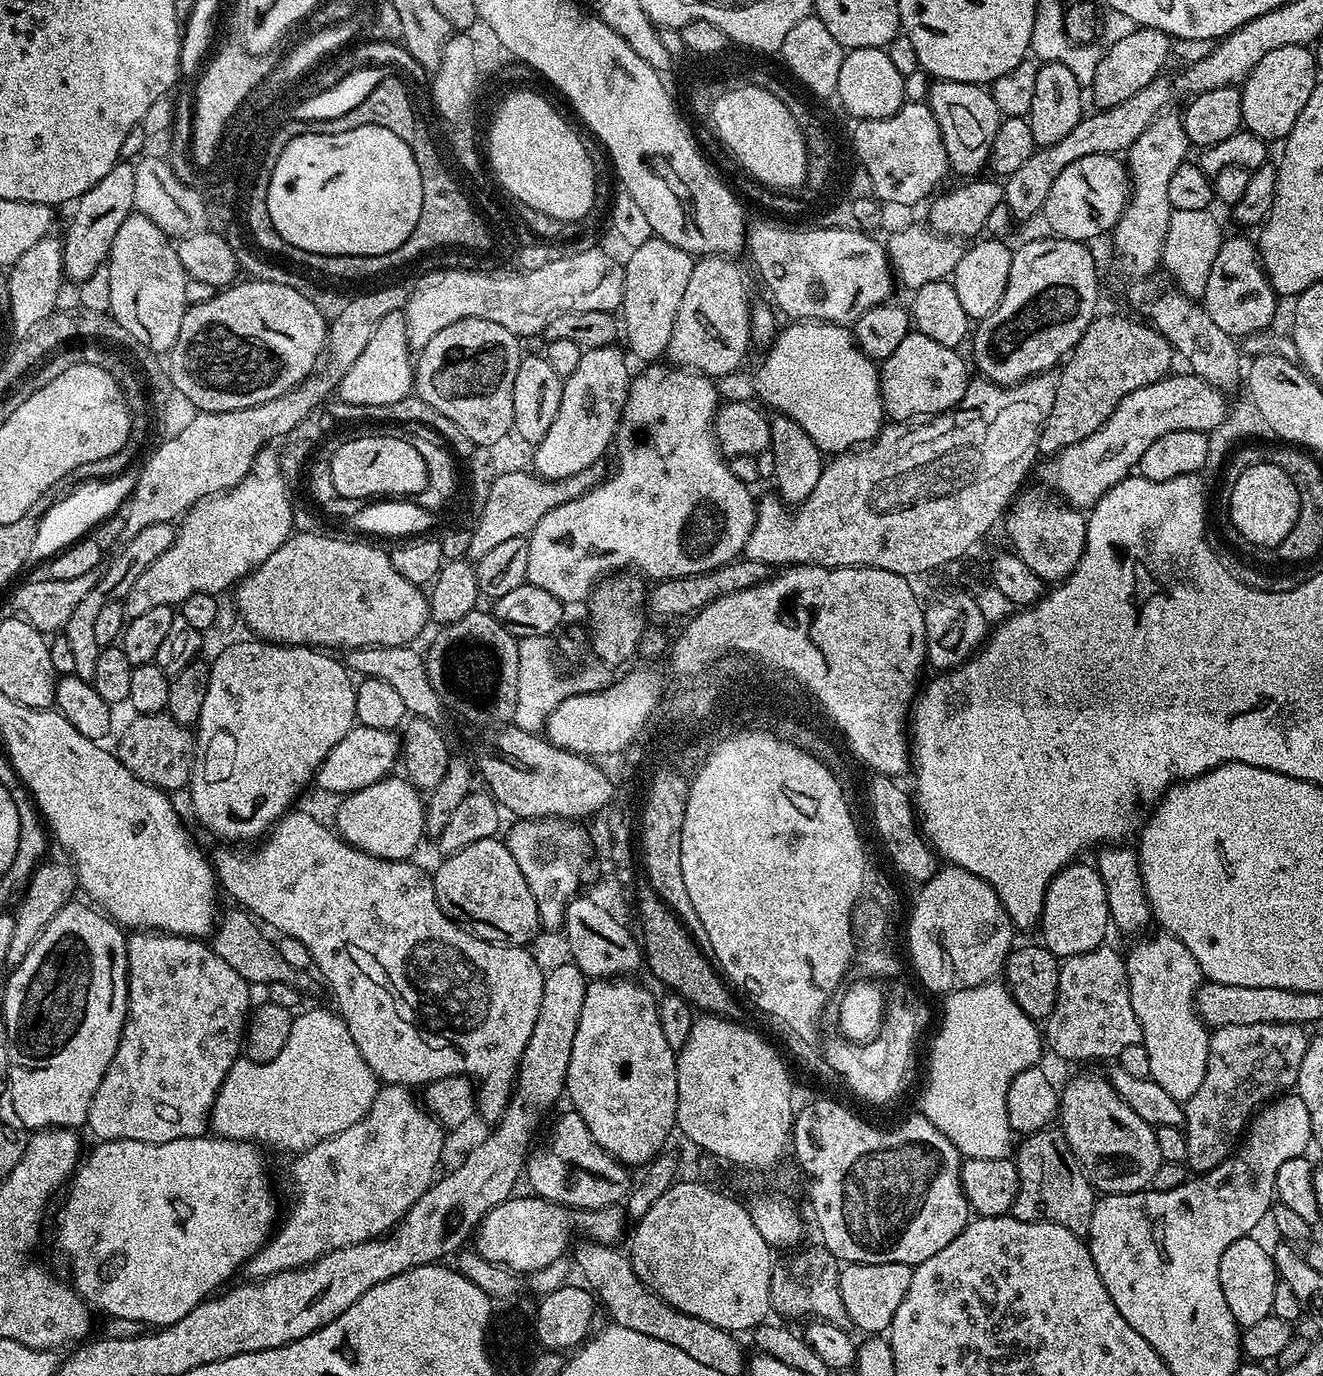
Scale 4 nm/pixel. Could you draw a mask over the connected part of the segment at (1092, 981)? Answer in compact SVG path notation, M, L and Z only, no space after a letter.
M1101 946L1086 954L1074 954L1061 963L1058 974L1058 1002L1046 1021L1046 1044L1060 1060L1108 1060L1119 1058L1126 1046L1143 1041L1142 1026L1134 1006L1130 1006L1130 986L1125 957L1109 946Z

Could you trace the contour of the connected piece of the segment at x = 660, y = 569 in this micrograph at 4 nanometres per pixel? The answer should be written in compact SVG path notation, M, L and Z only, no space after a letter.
M648 366L640 377L631 381L628 390L628 401L624 403L624 412L620 416L620 426L614 437L614 452L616 448L616 469L611 469L610 475L593 486L591 490L582 494L573 501L564 505L558 505L551 509L536 526L531 535L527 537L528 553L524 556L526 562L527 583L541 587L547 593L555 596L565 606L571 606L579 602L587 601L591 591L609 574L619 573L621 570L635 570L641 577L652 582L662 580L682 579L684 576L702 575L704 572L712 572L716 568L725 567L743 553L754 530L756 520L757 497L752 497L753 489L749 485L738 482L730 470L728 460L720 451L720 445L716 440L716 414L722 404L722 397L717 381L711 376L704 376L701 372L694 372L691 368L656 368L660 366Z

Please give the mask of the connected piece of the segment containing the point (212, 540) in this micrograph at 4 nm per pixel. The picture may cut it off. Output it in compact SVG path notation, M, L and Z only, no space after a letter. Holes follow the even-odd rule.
M249 474L229 492L207 496L185 512L176 528L176 537L170 546L146 570L142 570L138 582L130 586L122 603L128 620L154 610L154 606L167 604L179 606L190 594L211 592L221 594L244 579L276 548L284 545L293 535L292 510L294 501L288 497L288 488L279 475L256 476ZM224 540L232 540L228 548L232 553L224 560Z

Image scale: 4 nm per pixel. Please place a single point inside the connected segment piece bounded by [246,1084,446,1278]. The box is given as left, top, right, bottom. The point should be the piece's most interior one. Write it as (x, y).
(356, 1186)

